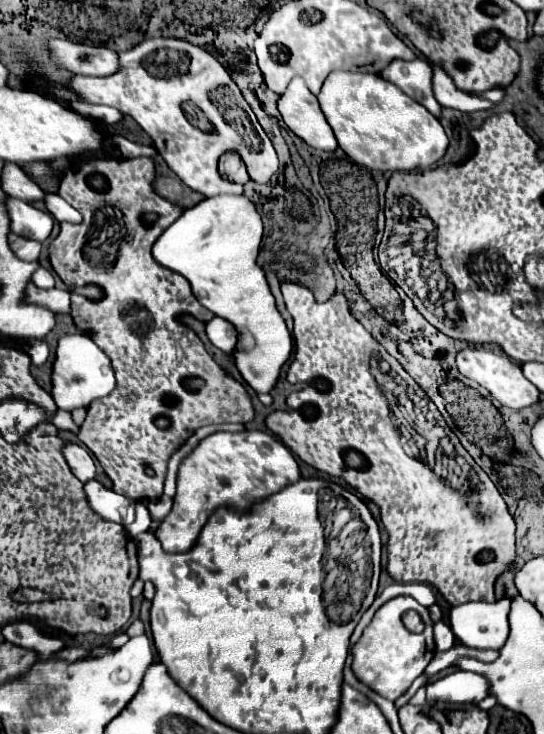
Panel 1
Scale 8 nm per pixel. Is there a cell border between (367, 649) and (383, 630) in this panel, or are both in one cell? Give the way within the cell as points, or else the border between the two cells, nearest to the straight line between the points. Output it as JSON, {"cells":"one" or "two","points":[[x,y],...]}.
{"cells":"one","points":[[375,641]]}

